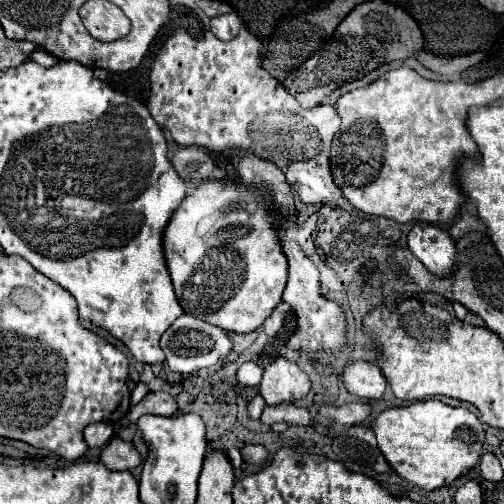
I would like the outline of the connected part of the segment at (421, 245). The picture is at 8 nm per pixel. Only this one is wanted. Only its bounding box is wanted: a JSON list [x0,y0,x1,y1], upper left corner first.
[407,224,455,276]

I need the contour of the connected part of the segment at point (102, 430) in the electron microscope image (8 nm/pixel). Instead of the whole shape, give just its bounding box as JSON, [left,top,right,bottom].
[83,422,113,448]

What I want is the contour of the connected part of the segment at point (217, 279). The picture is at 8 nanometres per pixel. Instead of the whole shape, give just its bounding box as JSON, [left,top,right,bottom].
[163,178,289,332]

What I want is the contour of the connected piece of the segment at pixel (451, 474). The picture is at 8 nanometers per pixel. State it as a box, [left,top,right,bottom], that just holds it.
[371,400,485,492]

